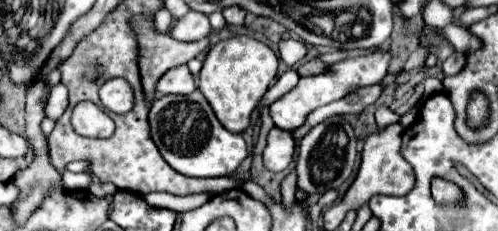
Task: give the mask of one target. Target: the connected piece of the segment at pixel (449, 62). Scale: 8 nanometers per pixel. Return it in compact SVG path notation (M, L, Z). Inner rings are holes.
M454 52L450 58L446 58L446 62L442 64L442 72L446 72L446 76L450 74L456 74L462 70L462 66L466 64L466 56L464 54L458 54Z

